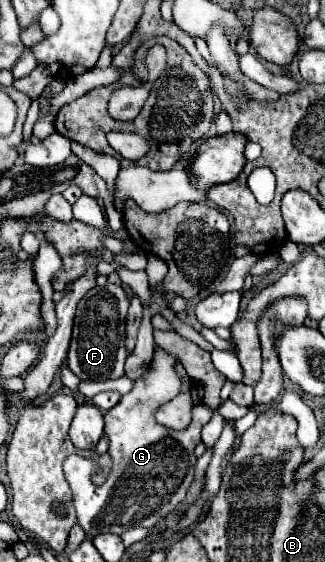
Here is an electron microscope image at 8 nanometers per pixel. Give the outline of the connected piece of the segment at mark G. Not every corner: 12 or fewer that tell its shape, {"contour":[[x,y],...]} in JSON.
{"contour":[[175,357],[149,371],[105,413],[111,473],[63,463],[89,539],[153,529],[193,481],[201,429],[155,423],[179,395]]}

